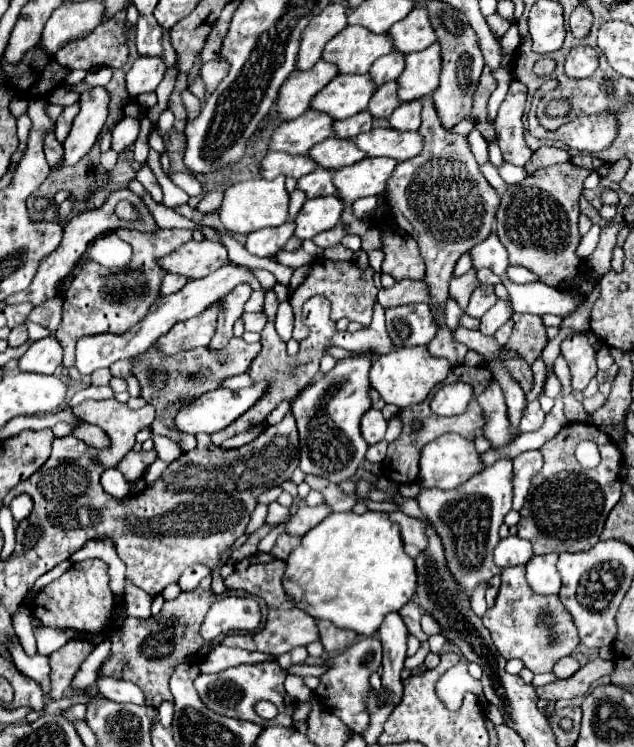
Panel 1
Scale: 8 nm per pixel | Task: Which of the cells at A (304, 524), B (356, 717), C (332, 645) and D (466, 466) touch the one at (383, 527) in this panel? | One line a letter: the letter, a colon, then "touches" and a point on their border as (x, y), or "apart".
A: touches (317, 523)
B: touches (367, 636)
C: touches (339, 627)
D: apart

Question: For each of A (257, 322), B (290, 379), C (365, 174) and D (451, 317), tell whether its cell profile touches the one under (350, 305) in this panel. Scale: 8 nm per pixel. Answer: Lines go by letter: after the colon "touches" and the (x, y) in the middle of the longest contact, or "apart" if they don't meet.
A: apart
B: touches (302, 308)
C: apart
D: apart

